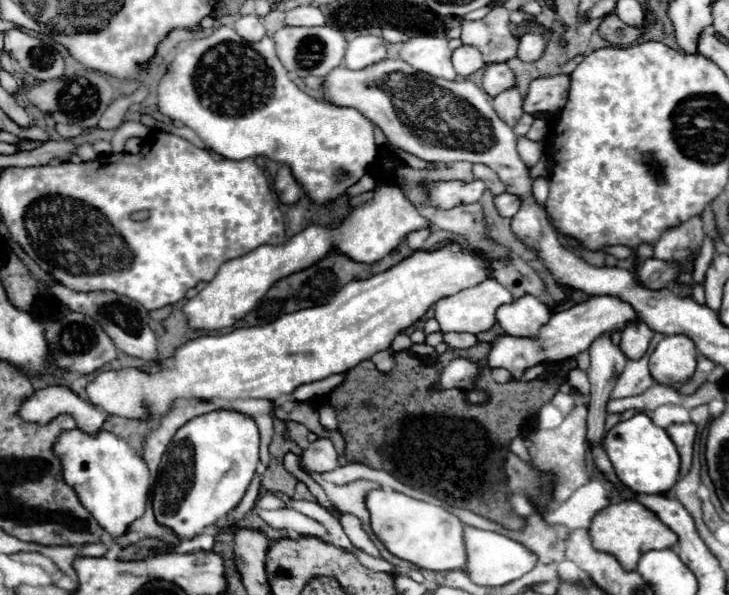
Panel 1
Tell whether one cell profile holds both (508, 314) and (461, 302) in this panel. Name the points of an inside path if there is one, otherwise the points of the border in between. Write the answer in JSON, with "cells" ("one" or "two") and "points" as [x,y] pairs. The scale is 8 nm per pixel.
{"cells":"two","points":[[497,322],[496,311],[498,310],[498,307],[513,303],[515,300]]}

